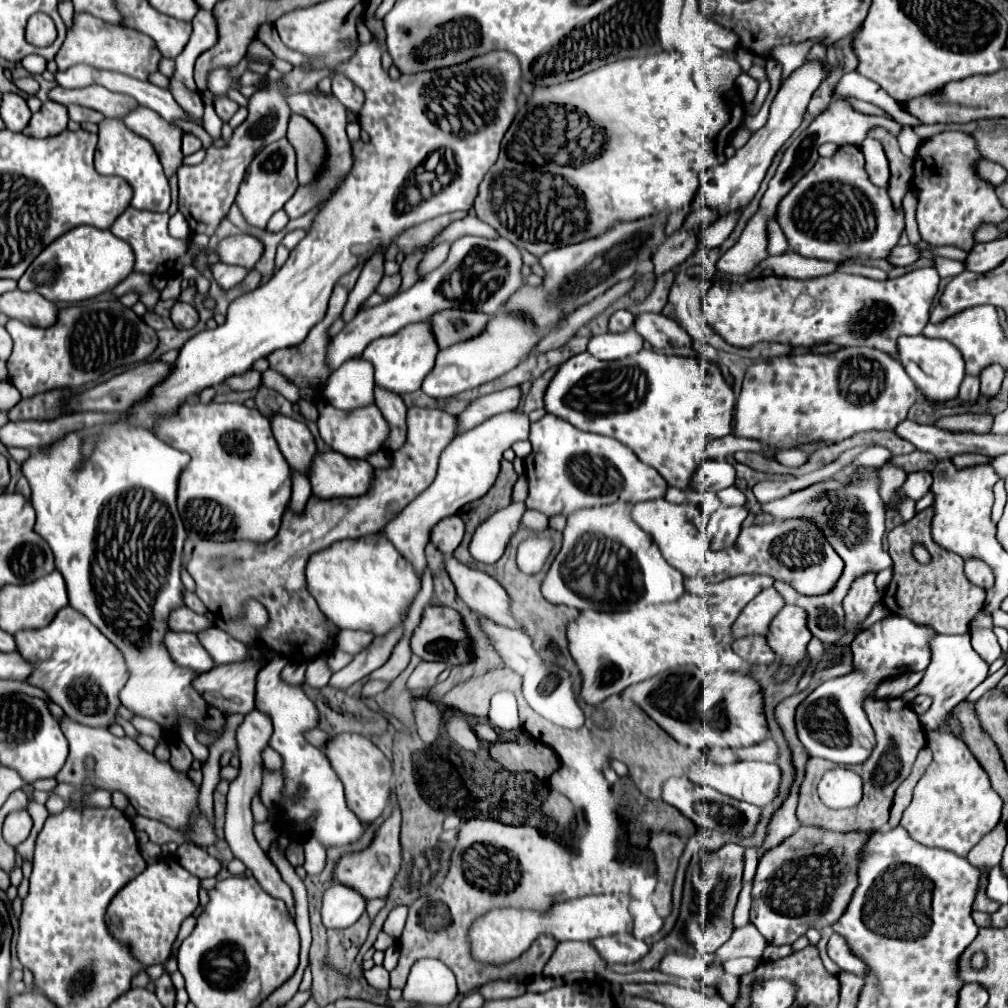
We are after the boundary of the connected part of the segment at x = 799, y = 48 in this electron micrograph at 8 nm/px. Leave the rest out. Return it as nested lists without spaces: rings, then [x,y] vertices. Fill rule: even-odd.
[[[813,39],[799,44],[780,45],[770,51],[768,57],[776,59],[785,68],[785,74],[782,74],[781,78],[781,85],[794,70],[804,63],[810,49],[818,42],[820,42],[820,39]]]

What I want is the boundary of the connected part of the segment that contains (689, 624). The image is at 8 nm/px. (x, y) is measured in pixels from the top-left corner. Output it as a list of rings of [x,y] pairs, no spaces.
[[[686,593],[672,603],[647,605],[641,605],[642,599],[628,611],[580,611],[568,625],[568,649],[582,675],[580,699],[584,703],[598,705],[632,683],[640,683],[674,665],[698,665],[708,671],[720,667],[704,597]]]

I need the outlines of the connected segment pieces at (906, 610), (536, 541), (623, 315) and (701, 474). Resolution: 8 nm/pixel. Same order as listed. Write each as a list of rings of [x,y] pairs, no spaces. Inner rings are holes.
[[[933,507],[927,509],[917,513],[912,521],[898,525],[888,535],[890,557],[894,561],[894,577],[884,593],[882,603],[890,609],[890,613],[906,617],[916,625],[926,625],[936,633],[944,633],[944,635],[968,633],[970,621],[978,611],[984,609],[986,591],[966,579],[962,569],[964,567],[962,557],[958,557],[952,551],[940,549],[940,545],[936,545],[930,533],[934,509]],[[918,543],[924,545],[932,555],[932,561],[928,565],[920,565],[912,555],[912,547]]]
[[[542,535],[528,537],[518,549],[518,567],[524,573],[538,573],[552,549],[552,541]]]
[[[616,311],[612,317],[610,317],[610,323],[608,323],[608,329],[612,333],[622,333],[622,331],[628,331],[632,325],[634,325],[634,315],[630,311]]]
[[[706,459],[692,477],[696,491],[720,491],[734,485],[734,467],[724,459]]]

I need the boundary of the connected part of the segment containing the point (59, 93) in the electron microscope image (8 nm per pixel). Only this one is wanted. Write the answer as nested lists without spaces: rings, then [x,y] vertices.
[[[88,85],[88,87],[80,87],[80,89],[64,89],[64,87],[54,87],[50,91],[50,99],[58,101],[62,105],[82,105],[82,107],[90,107],[96,109],[100,113],[104,113],[104,117],[126,117],[130,111],[134,111],[138,107],[138,101],[122,95],[122,93],[114,93],[108,91],[100,85]]]

